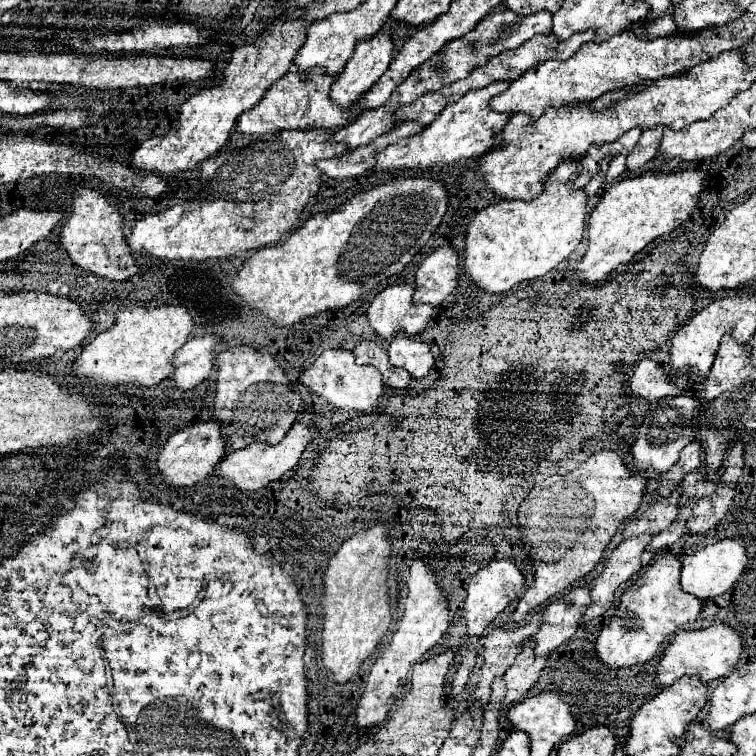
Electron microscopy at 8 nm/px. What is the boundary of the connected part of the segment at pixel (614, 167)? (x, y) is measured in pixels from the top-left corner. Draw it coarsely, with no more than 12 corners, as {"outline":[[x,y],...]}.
{"outline":[[616,156],[604,176],[610,184],[626,170],[626,156]]}

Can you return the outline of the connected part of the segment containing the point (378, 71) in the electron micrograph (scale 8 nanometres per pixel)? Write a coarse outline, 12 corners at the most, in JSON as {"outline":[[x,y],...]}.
{"outline":[[392,40],[360,42],[334,78],[330,100],[352,106],[388,70]]}

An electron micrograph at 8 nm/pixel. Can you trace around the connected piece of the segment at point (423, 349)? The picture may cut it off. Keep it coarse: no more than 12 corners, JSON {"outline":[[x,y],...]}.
{"outline":[[394,336],[390,364],[412,378],[426,376],[434,364],[428,344]]}

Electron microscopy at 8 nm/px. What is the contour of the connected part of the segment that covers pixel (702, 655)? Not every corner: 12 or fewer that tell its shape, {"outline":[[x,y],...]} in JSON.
{"outline":[[726,624],[682,630],[658,662],[658,682],[728,676],[744,652]]}

